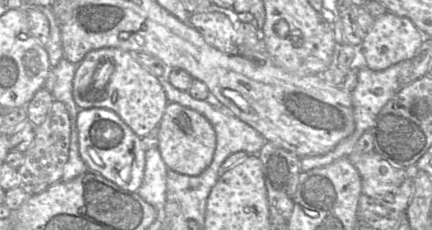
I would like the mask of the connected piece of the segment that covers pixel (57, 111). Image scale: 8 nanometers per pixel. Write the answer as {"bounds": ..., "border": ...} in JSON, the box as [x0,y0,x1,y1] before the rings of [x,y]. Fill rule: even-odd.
{"bounds":[17,102,71,195],"border":[[[52,102],[44,122],[35,128],[35,137],[24,152],[24,162],[17,168],[20,176],[19,187],[28,195],[37,195],[62,180],[65,165],[69,159],[71,122],[65,104]]]}

